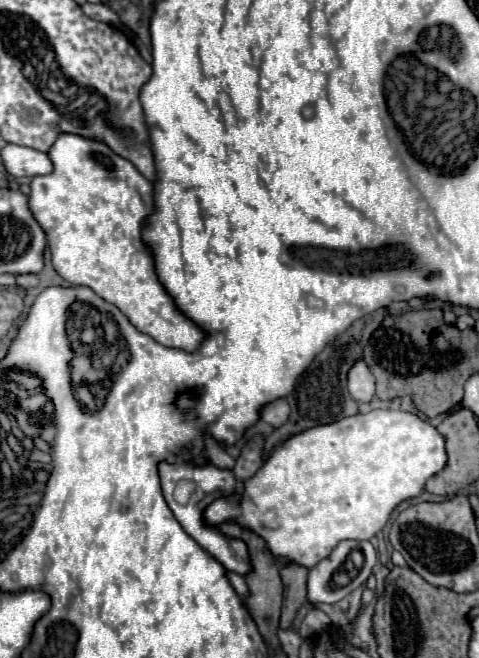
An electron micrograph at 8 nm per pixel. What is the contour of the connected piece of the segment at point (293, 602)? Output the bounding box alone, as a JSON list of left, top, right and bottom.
[281,562,309,630]

